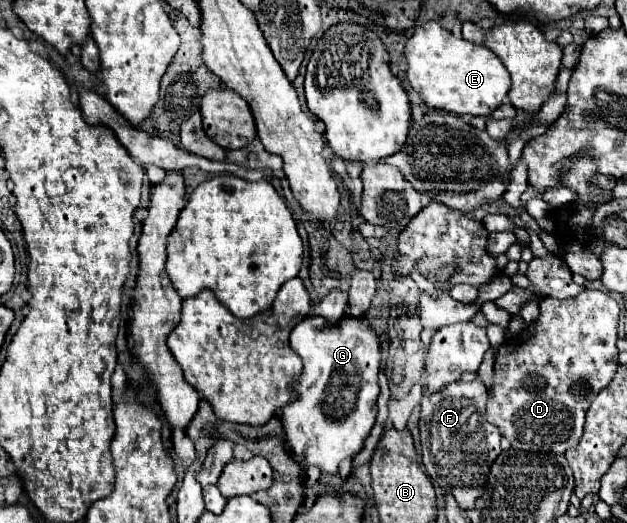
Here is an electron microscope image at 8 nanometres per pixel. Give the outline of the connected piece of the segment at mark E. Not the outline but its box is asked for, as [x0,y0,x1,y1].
[405,20,511,116]

